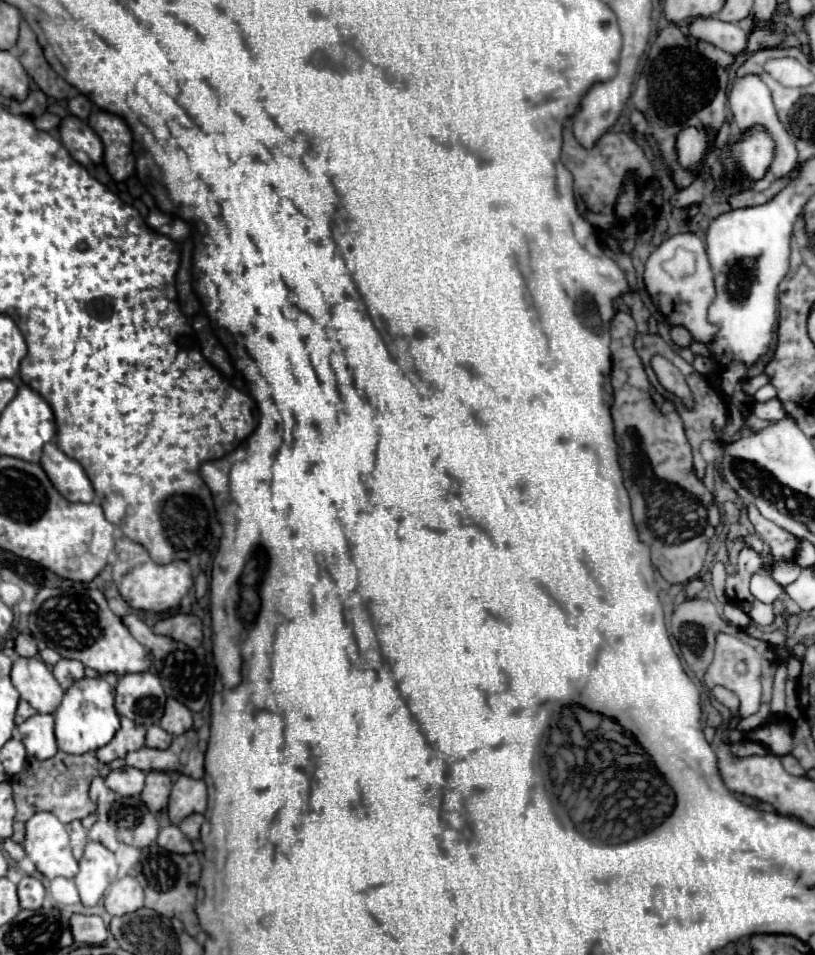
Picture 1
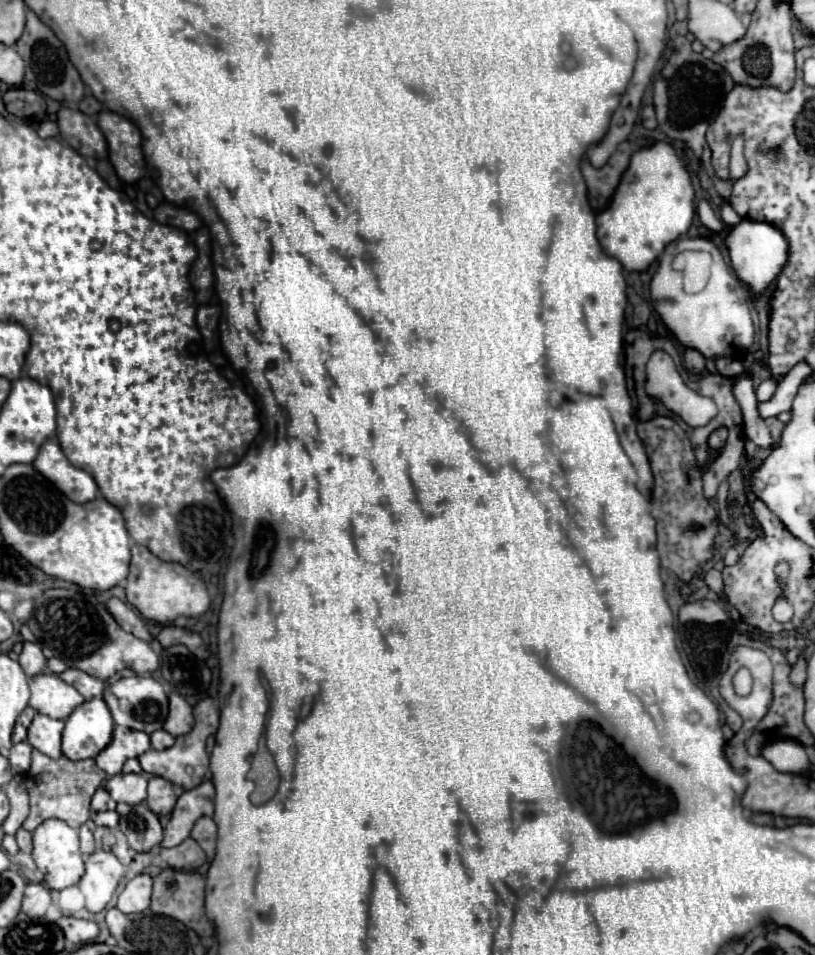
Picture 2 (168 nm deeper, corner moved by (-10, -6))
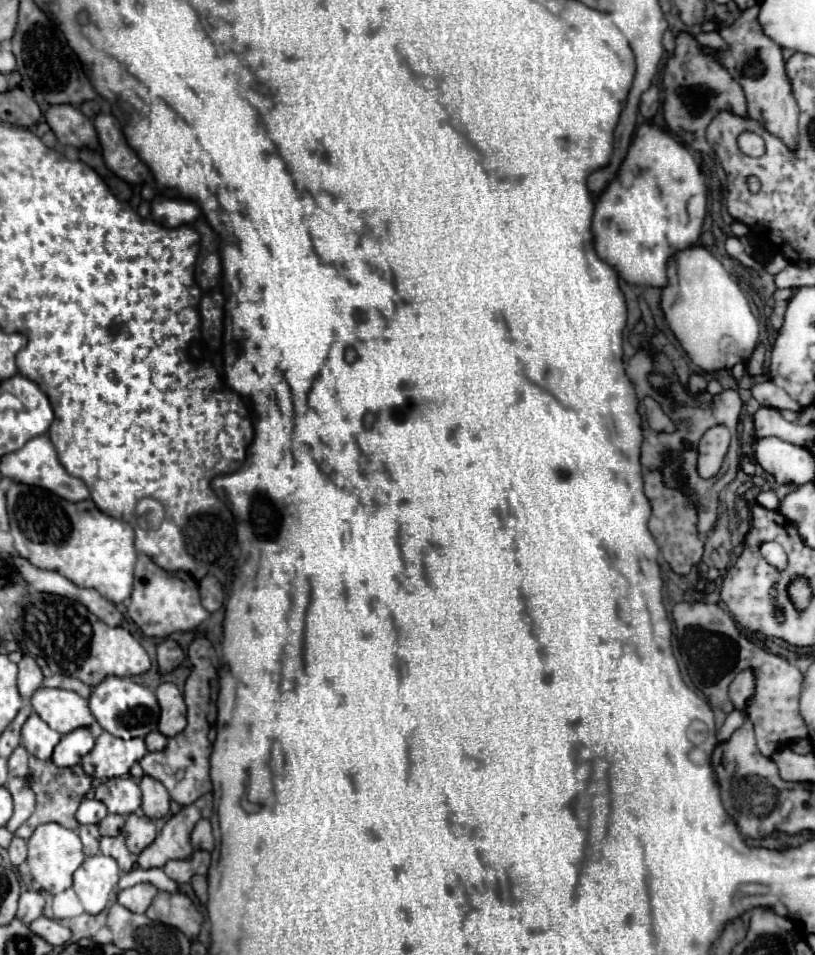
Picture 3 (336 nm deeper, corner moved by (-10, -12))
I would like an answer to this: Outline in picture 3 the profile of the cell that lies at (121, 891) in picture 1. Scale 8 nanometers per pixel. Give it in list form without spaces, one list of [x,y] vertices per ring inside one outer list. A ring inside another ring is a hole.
[[[136,884],[132,888],[122,890],[118,894],[118,902],[122,906],[126,906],[128,910],[132,910],[132,912],[144,912],[150,906],[154,894],[158,894],[156,886],[152,886],[152,884]]]

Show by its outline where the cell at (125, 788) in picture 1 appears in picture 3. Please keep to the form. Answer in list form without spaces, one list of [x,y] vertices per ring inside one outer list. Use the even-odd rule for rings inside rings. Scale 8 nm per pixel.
[[[130,776],[104,780],[96,788],[96,800],[104,802],[112,814],[132,814],[140,808],[142,792]]]

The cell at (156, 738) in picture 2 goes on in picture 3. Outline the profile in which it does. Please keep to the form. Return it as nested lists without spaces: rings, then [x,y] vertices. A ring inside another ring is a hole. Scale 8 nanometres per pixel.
[[[150,732],[150,734],[144,738],[144,742],[146,742],[146,748],[148,748],[150,752],[156,752],[156,750],[164,750],[164,748],[166,748],[166,736],[160,734],[160,732]]]

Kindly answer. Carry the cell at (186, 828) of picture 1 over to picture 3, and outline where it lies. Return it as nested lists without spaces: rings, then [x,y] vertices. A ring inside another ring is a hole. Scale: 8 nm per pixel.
[[[200,820],[192,832],[192,846],[194,848],[214,848],[214,836],[210,820]]]

